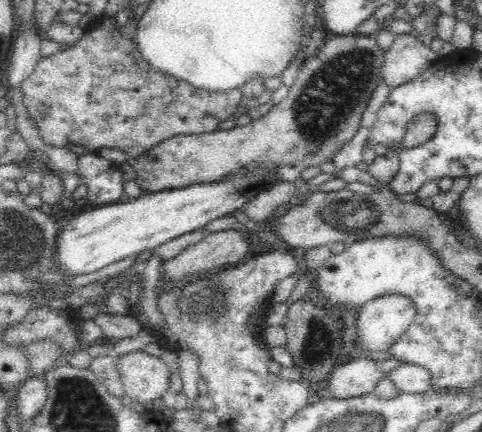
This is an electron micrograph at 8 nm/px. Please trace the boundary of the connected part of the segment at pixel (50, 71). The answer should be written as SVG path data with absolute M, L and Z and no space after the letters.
M114 17L108 18L100 28L94 28L90 30L90 40L84 42L84 48L82 48L82 38L75 42L71 47L68 46L64 51L58 51L57 53L41 57L36 64L35 69L32 71L31 76L26 82L21 84L22 103L27 109L27 113L31 120L34 121L35 126L38 129L42 141L52 147L62 147L76 153L78 156L85 155L86 153L98 152L102 148L119 148L122 152L128 154L129 159L133 160L136 156L140 156L158 144L160 140L166 140L177 134L202 134L204 132L212 132L216 130L216 125L222 120L227 120L230 115L236 112L238 105L243 99L240 89L234 89L231 91L212 92L200 89L191 88L188 84L177 82L174 78L165 76L164 73L158 73L154 71L142 57L140 57L140 51L136 51L136 43L134 43L134 37L126 37L126 34L122 34L114 27Z

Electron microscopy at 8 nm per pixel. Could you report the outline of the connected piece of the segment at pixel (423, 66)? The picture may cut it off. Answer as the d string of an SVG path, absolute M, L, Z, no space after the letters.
M411 33L396 35L384 53L381 79L391 91L418 78L438 57L439 54L430 49L428 42Z

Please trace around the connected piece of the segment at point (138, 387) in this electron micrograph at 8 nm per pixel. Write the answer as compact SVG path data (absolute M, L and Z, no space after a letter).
M137 351L118 358L118 374L123 384L124 395L134 400L136 407L146 407L155 398L160 398L170 383L169 368L160 357L152 356L144 351Z

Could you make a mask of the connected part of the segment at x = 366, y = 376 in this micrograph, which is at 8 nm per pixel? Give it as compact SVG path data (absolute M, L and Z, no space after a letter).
M358 355L352 362L334 368L328 378L328 397L352 398L374 392L376 385L389 376L377 364L377 358Z

